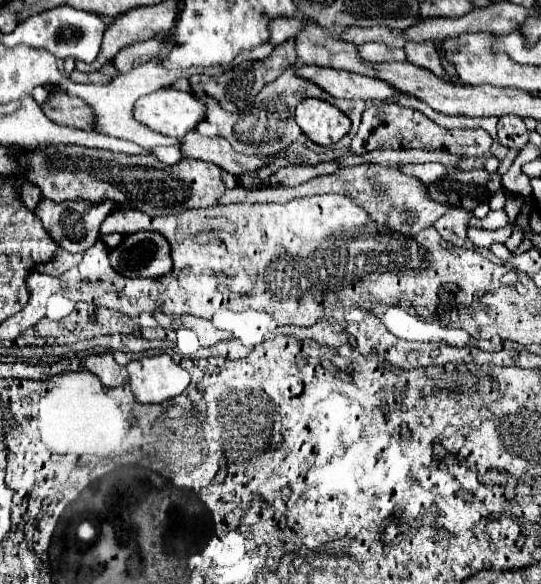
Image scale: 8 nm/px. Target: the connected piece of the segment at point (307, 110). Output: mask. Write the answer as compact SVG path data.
M306 99L296 107L296 123L302 133L324 147L330 147L350 131L350 119L334 105L320 99Z

